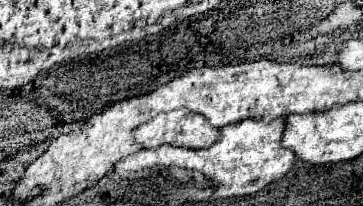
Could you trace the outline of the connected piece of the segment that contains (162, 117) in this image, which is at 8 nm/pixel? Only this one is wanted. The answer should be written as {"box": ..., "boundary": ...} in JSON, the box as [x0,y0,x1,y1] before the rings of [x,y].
{"box":[134,108,218,148],"boundary":[[[178,108],[172,112],[162,112],[134,130],[134,138],[144,144],[144,148],[160,148],[164,144],[182,148],[210,148],[218,140],[218,128],[214,128],[204,116],[190,112],[188,108]]]}

